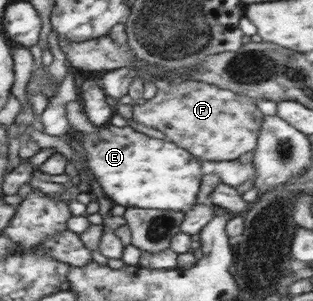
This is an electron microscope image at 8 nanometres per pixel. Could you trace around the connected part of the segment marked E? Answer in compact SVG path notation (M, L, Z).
M107 124L103 129L93 133L81 134L84 148L88 157L89 168L98 178L107 198L115 204L124 207L151 208L158 210L179 210L188 211L196 205L196 196L200 192L202 176L204 175L204 165L202 161L195 157L189 149L182 148L168 138L156 139L146 134L137 132L130 126L118 128Z

